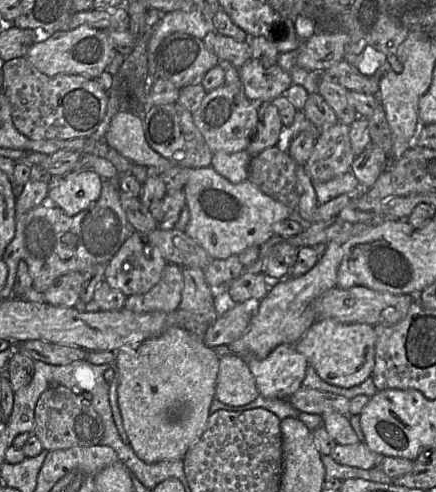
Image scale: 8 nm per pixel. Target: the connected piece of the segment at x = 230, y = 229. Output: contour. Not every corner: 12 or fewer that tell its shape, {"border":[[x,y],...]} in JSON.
{"border":[[190,169],[185,233],[224,260],[297,210],[249,179]]}

